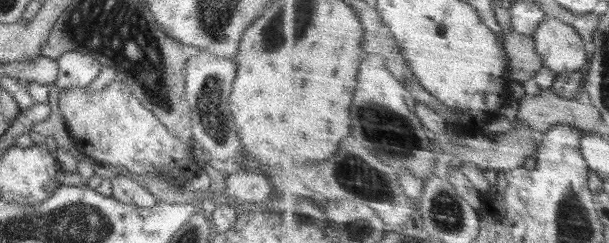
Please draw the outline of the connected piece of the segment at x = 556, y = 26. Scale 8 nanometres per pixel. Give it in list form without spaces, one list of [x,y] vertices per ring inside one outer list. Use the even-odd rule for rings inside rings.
[[[548,17],[539,24],[534,38],[545,66],[556,72],[583,71],[590,64],[586,41],[579,30],[566,21]]]

